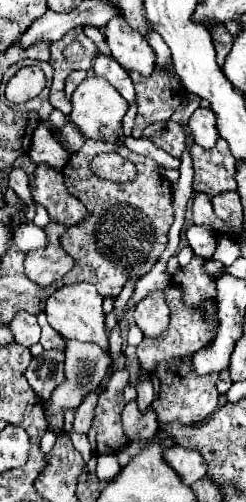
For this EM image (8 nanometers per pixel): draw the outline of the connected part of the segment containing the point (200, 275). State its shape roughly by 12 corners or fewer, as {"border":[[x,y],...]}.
{"border":[[195,256],[171,284],[187,308],[217,296],[215,278]]}

